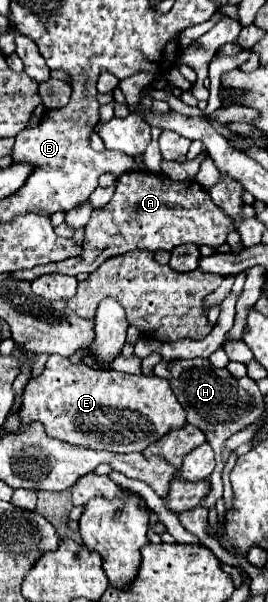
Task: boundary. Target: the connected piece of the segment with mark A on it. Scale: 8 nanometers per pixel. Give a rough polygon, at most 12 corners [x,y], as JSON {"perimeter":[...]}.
{"perimeter":[[128,172],[68,276],[130,250],[222,246],[232,220],[194,180]]}

